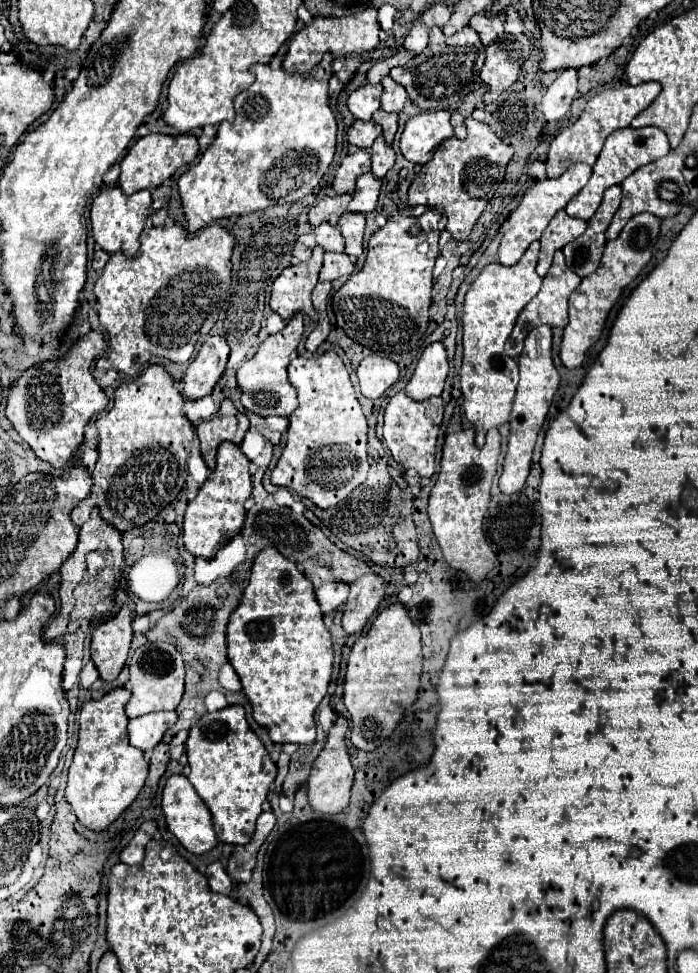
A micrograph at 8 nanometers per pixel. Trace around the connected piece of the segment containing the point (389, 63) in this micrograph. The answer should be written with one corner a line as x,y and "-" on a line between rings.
397,55
387,57
387,59
377,59
377,61
373,63
373,67
367,71
369,83
377,85
377,83
379,83
385,75
389,75
389,71
391,71
393,67
397,67
397,65
399,65
399,57
397,57

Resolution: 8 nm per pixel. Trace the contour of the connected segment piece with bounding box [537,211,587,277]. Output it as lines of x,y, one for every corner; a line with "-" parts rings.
557,211
557,215
551,219
551,223
547,225
547,229
541,235
541,255
539,255
539,263
537,263
537,273
541,277
545,277
547,269
551,267
551,259
553,253
557,249
563,249
563,245
567,245
569,241
577,239
587,227
587,221
583,219
575,219
569,217
565,211

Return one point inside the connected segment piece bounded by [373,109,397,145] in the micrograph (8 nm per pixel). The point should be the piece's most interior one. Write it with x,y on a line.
388,121

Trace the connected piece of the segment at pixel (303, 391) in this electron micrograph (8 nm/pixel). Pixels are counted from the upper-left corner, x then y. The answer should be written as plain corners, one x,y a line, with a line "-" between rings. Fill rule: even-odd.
325,351
319,357
295,357
289,363
289,381
297,389
299,407
289,417
287,445
279,457
277,467
271,471
271,483
277,487
287,487
297,495
313,501
319,509
335,507
343,501
355,487
359,487
369,473
367,463
367,421
361,405
355,397
345,363
335,351

